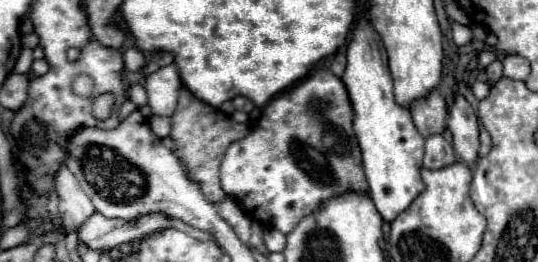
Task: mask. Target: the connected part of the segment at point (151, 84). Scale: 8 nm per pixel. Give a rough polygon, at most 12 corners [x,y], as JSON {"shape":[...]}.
{"shape":[[175,64],[145,78],[149,106],[171,116],[181,88]]}

